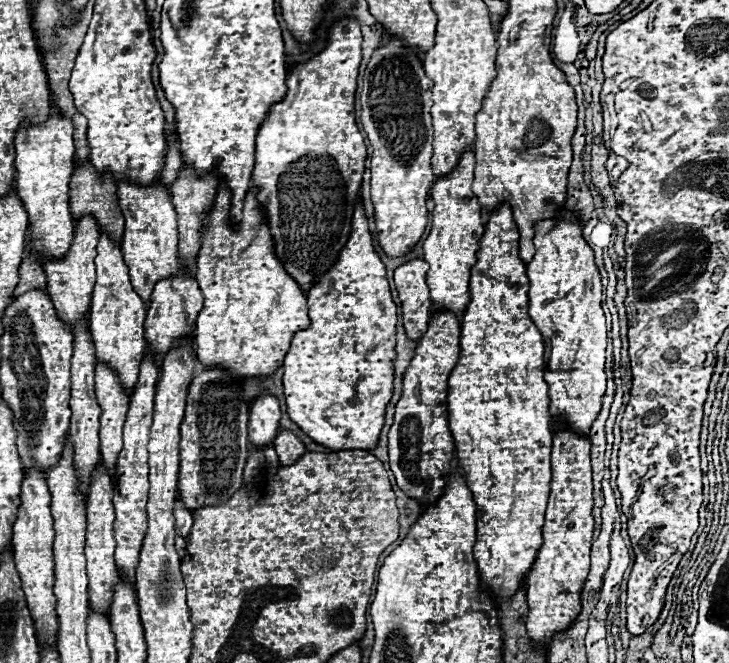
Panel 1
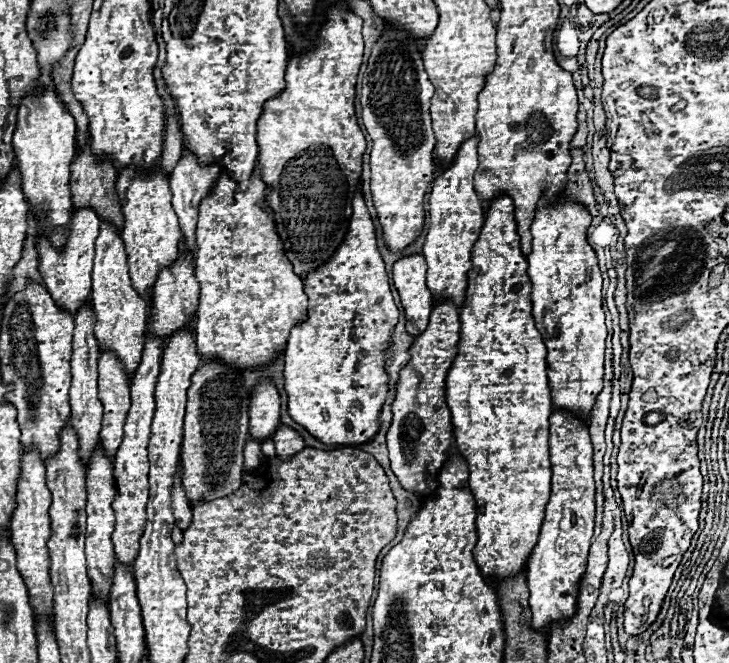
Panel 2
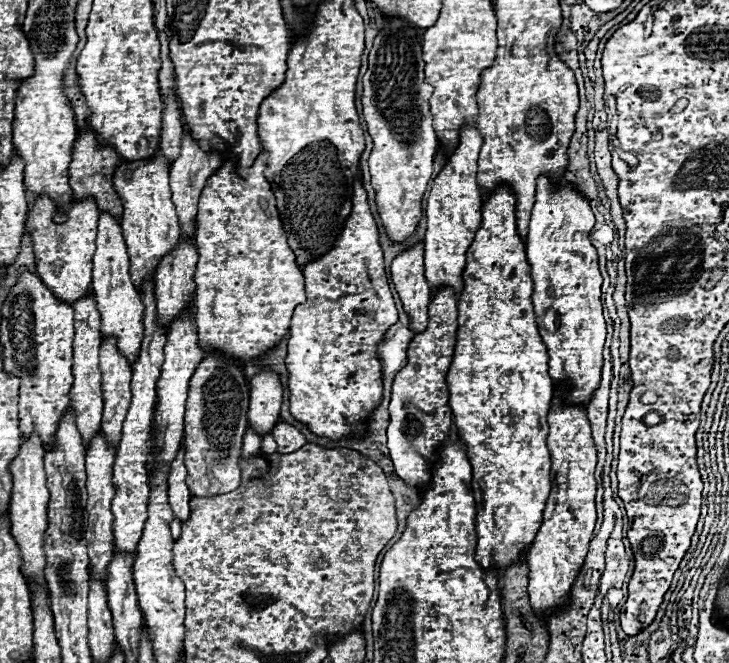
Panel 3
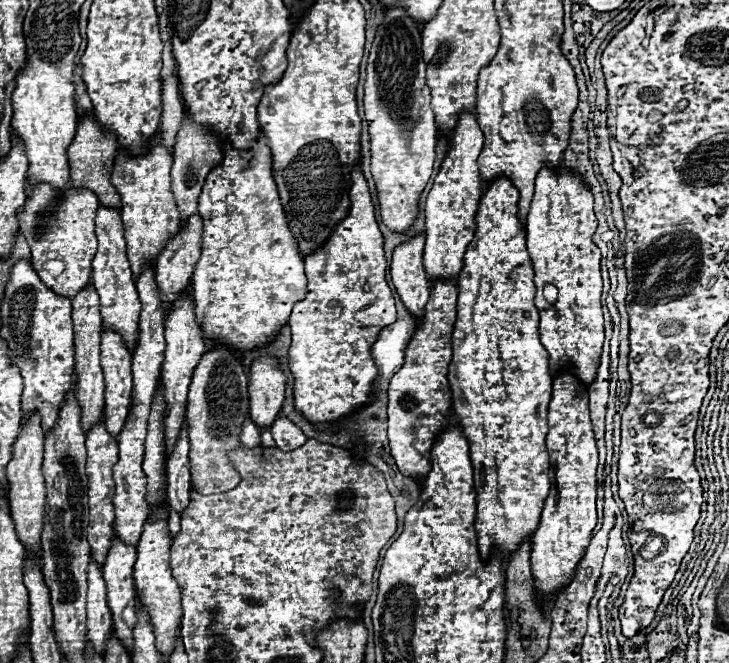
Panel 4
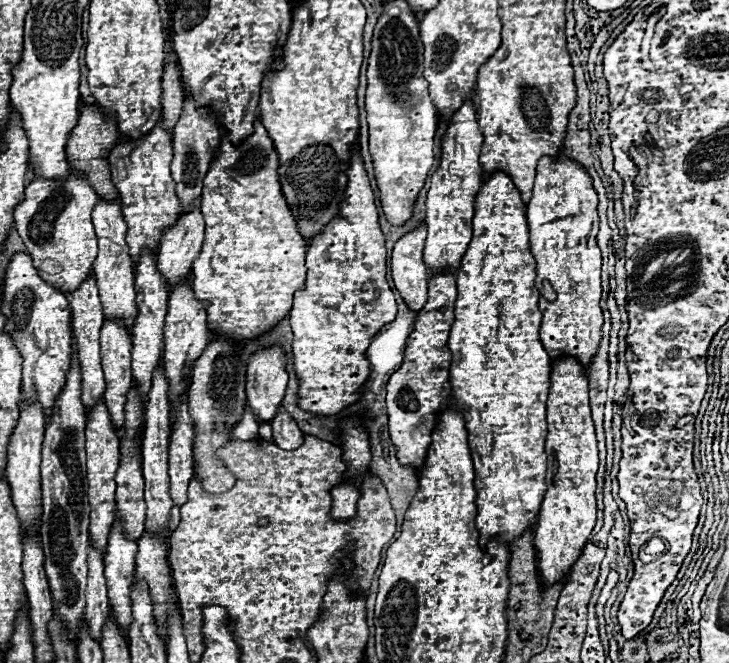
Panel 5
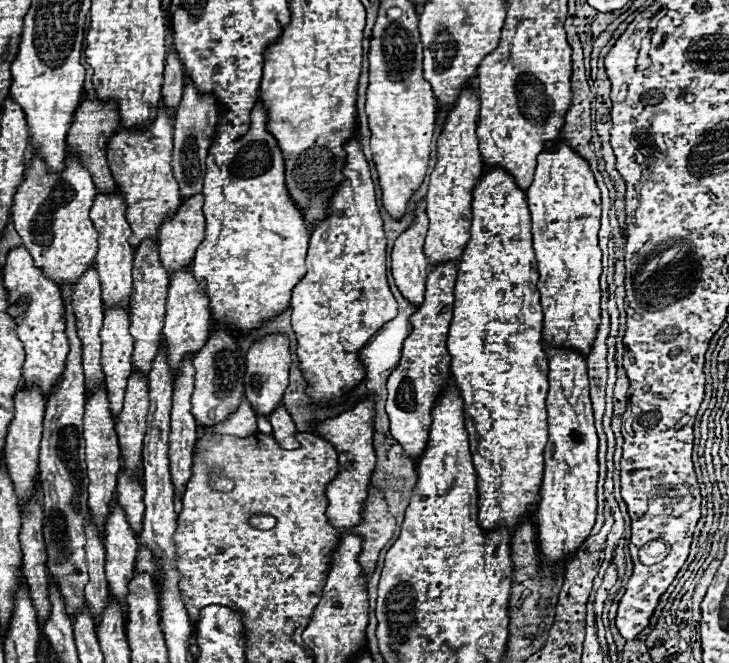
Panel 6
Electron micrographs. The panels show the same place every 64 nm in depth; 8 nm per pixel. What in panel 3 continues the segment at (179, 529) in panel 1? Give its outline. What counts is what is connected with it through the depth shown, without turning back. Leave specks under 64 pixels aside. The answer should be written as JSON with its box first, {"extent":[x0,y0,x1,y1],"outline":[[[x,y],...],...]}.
{"extent":[168,448,190,522],"outline":[[[184,448],[178,452],[176,460],[172,462],[170,468],[170,478],[168,478],[168,500],[174,510],[174,516],[184,522],[190,516],[190,492],[186,488],[186,468],[184,468]]]}

